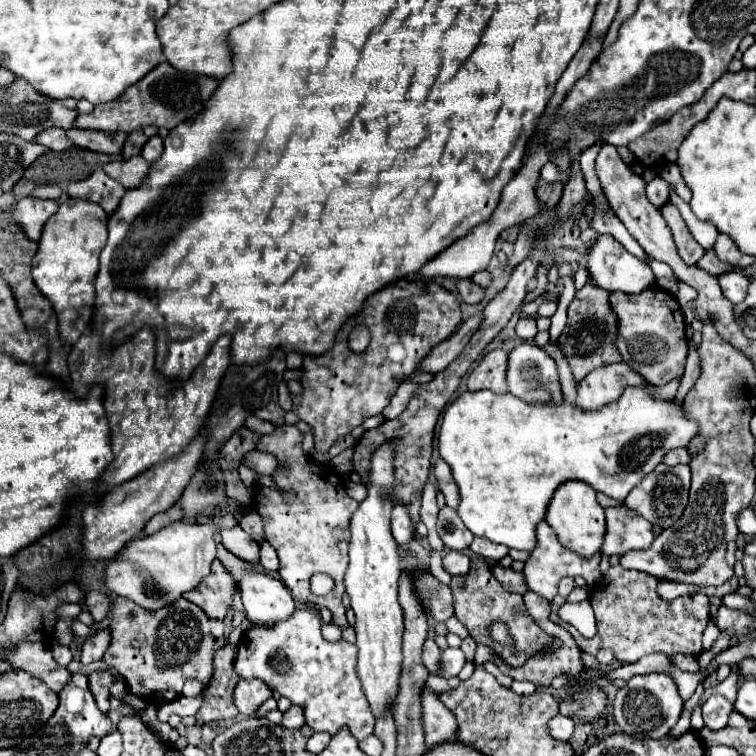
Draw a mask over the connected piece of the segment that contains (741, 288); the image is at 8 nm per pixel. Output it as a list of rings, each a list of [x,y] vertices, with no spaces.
[[[726,272],[726,274],[718,276],[718,282],[720,282],[720,288],[722,288],[724,296],[730,298],[730,302],[738,304],[738,302],[744,300],[750,280],[740,272]]]

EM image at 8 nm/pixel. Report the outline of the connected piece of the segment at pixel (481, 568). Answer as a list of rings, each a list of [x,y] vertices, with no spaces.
[[[476,558],[472,560],[472,566],[470,566],[470,572],[466,576],[454,576],[452,582],[452,592],[454,592],[454,608],[456,608],[456,618],[468,628],[470,636],[476,640],[476,642],[488,642],[488,624],[492,620],[500,620],[508,626],[516,646],[518,646],[518,656],[512,654],[510,650],[504,650],[502,648],[502,660],[504,662],[514,662],[514,668],[522,666],[526,662],[526,658],[538,650],[546,650],[550,646],[550,642],[554,640],[552,636],[548,636],[546,632],[542,632],[530,618],[526,606],[524,606],[524,598],[514,594],[514,592],[508,592],[508,590],[502,590],[500,582],[494,578],[490,566],[482,560],[482,558]]]

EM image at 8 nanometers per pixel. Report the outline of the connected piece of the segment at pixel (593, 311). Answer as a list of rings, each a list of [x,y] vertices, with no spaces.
[[[586,282],[582,290],[576,292],[574,300],[568,306],[568,324],[564,328],[564,334],[558,338],[558,346],[562,348],[564,356],[570,362],[574,380],[580,382],[588,372],[592,372],[598,366],[620,362],[620,352],[616,348],[618,338],[618,318],[614,316],[614,310],[610,306],[610,292],[598,290],[594,282]]]

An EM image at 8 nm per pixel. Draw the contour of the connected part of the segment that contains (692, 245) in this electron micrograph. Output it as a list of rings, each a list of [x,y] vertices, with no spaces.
[[[664,204],[660,210],[662,210],[662,216],[666,218],[672,234],[674,234],[674,242],[678,246],[678,252],[680,252],[682,260],[686,264],[696,264],[704,256],[704,248],[692,238],[692,234],[686,228],[680,212],[676,210],[674,204]]]

